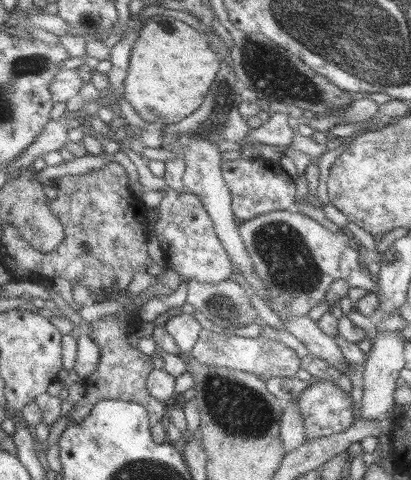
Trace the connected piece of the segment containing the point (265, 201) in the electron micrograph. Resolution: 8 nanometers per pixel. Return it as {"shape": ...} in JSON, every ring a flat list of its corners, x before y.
{"shape":[[261,157,221,159,220,170,230,193,231,213,241,222,263,213,292,209,295,201,295,184,276,162]]}

